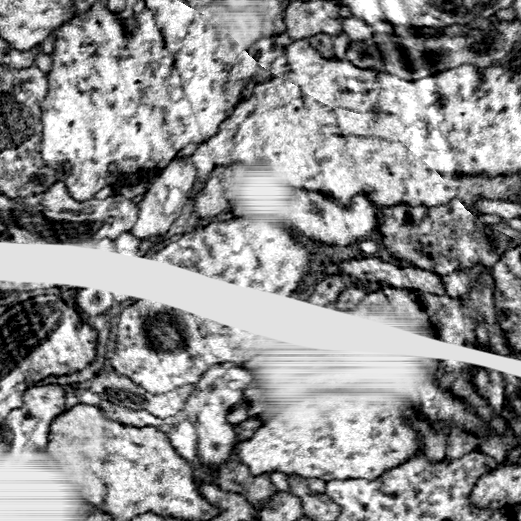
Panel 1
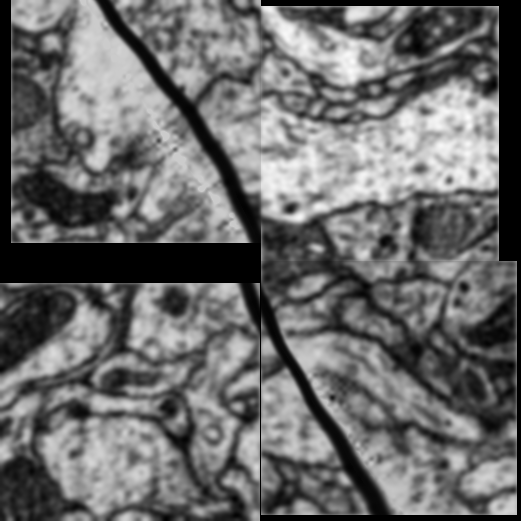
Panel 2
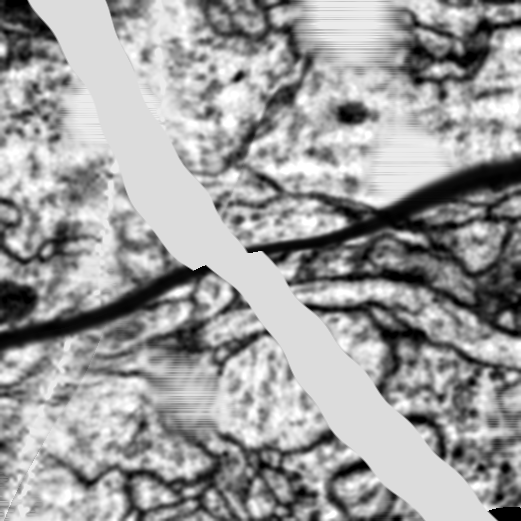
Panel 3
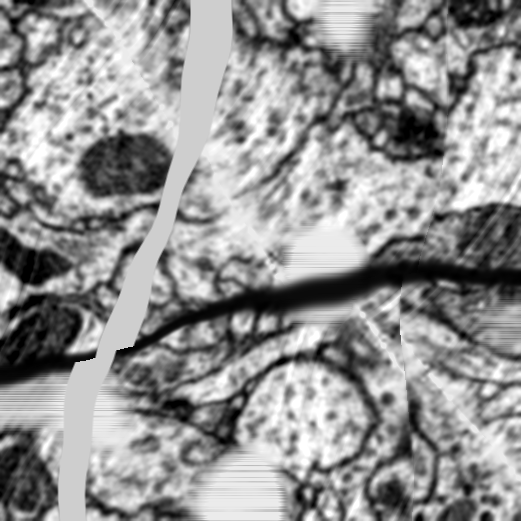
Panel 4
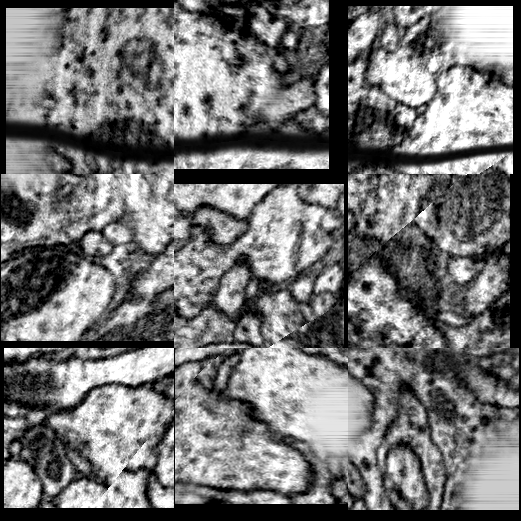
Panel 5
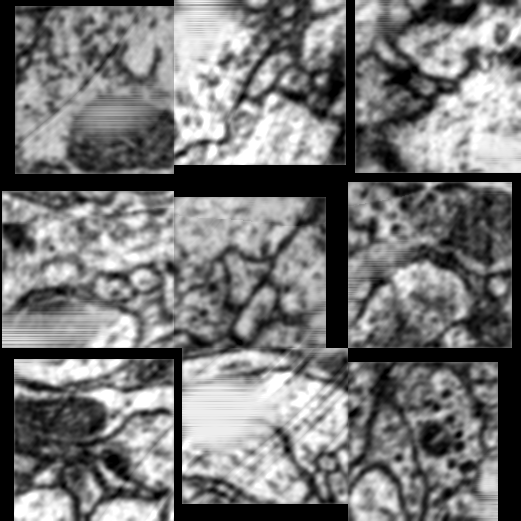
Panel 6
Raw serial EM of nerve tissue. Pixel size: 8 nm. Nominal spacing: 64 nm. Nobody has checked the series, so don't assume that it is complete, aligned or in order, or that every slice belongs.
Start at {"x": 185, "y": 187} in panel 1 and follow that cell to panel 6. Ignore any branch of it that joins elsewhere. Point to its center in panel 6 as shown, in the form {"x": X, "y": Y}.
{"x": 145, "y": 280}

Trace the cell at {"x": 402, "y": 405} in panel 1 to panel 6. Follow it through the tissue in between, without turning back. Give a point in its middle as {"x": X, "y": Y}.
{"x": 318, "y": 418}

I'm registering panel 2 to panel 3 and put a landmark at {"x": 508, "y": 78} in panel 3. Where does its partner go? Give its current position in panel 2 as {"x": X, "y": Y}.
{"x": 427, "y": 115}

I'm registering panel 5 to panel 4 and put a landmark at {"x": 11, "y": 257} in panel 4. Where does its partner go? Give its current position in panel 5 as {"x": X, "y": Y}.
{"x": 7, "y": 204}

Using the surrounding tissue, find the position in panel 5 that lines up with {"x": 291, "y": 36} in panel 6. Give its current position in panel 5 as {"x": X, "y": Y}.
{"x": 304, "y": 79}

